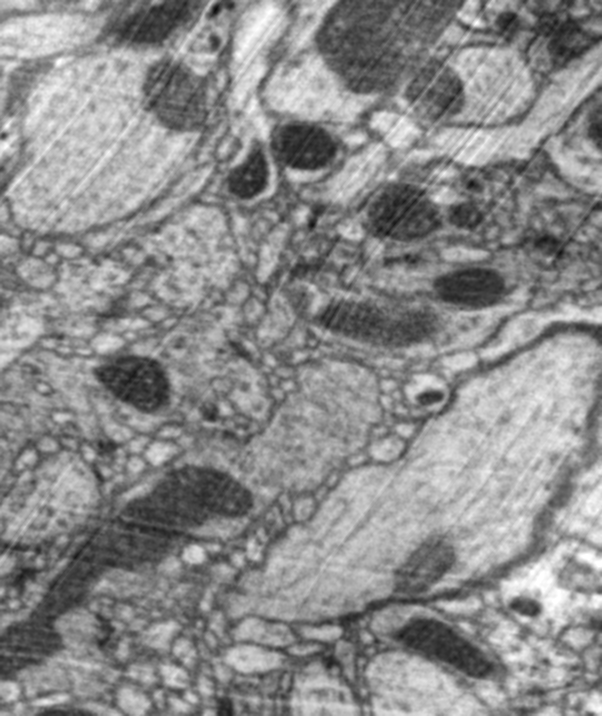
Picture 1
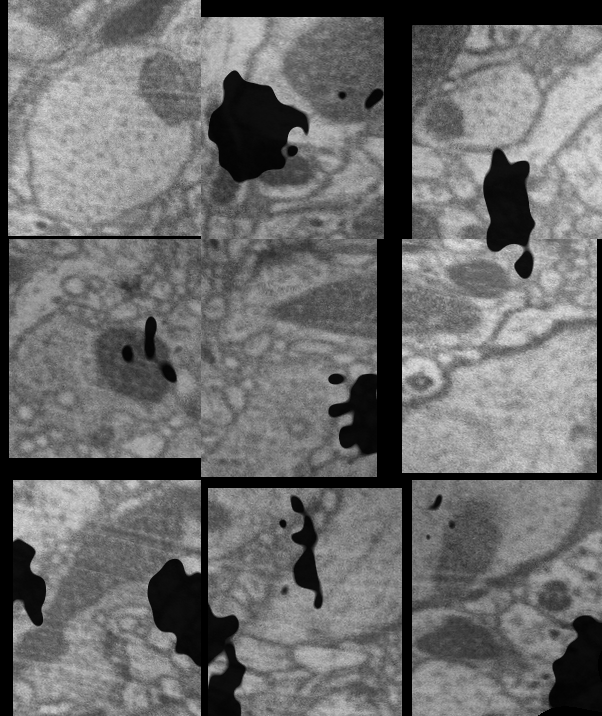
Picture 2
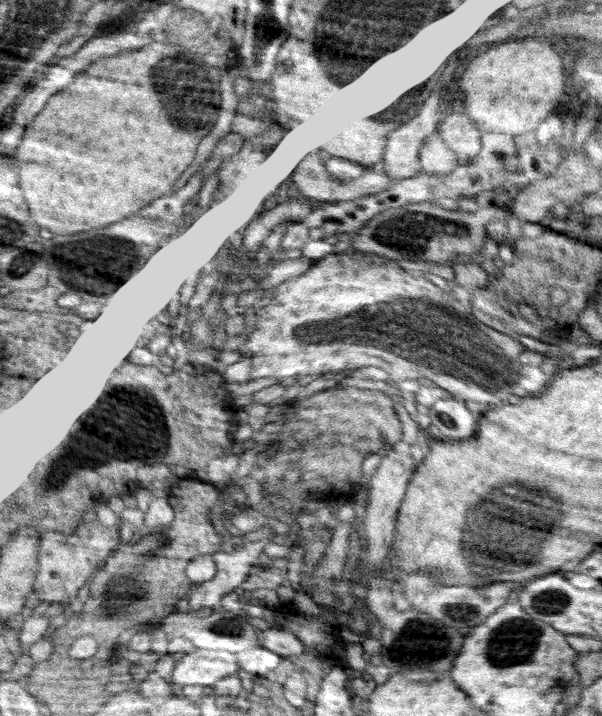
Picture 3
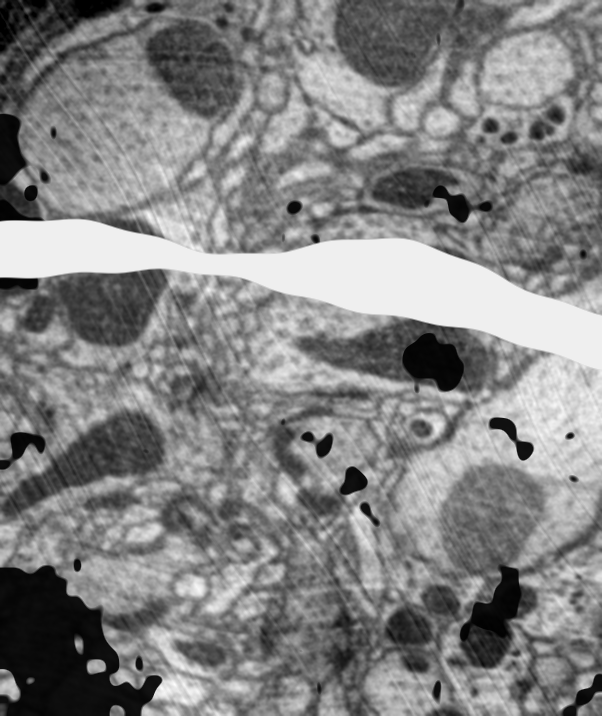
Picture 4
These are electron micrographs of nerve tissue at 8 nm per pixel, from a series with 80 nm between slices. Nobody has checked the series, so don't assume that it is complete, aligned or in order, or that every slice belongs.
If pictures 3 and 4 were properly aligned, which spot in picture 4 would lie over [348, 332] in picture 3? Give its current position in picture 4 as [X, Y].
[344, 354]

